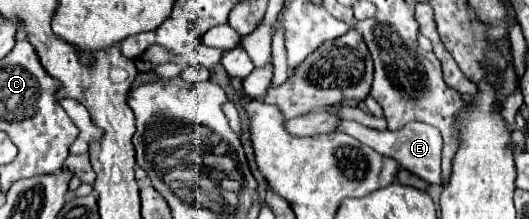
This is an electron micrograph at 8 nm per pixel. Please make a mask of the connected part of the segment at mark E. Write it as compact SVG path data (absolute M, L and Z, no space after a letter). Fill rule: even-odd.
M340 121L338 123L338 131L348 133L352 137L356 137L360 143L372 147L374 151L388 155L392 159L398 161L398 165L402 169L408 169L410 173L418 175L420 179L428 181L428 183L440 183L440 153L442 153L442 137L440 133L424 123L408 123L406 127L402 127L402 131L376 131L376 129L368 129L356 121Z

